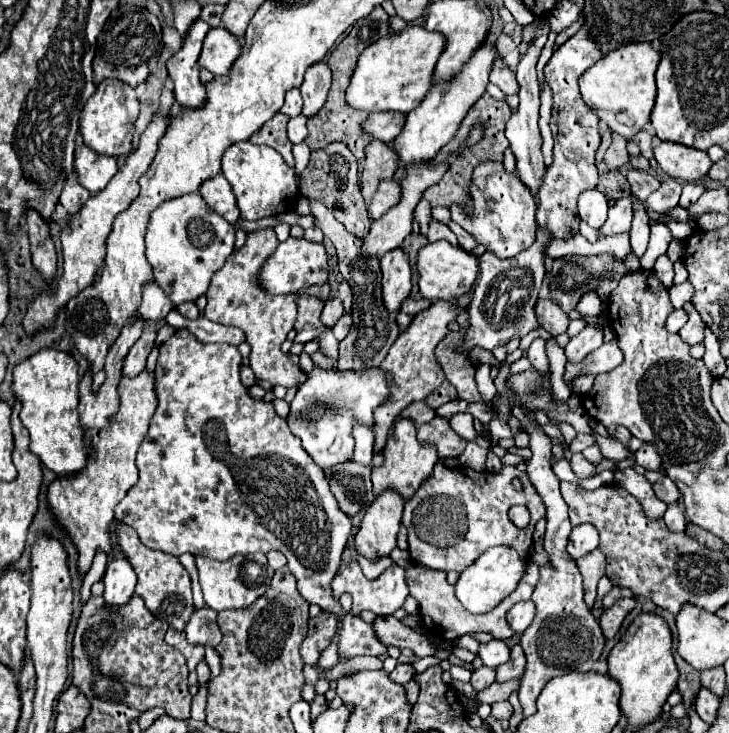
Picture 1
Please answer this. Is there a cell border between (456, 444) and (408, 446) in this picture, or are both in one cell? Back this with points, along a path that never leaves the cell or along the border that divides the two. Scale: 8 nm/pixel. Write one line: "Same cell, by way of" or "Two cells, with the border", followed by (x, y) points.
Two cells, with the border (417, 427), (418, 441), (422, 445), (428, 445), (428, 447), (435, 447), (435, 450), (439, 455), (439, 459)

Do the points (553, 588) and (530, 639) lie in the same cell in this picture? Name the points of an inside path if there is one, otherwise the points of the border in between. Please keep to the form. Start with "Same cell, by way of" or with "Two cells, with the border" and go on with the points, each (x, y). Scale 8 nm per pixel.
Same cell, by way of (542, 613)

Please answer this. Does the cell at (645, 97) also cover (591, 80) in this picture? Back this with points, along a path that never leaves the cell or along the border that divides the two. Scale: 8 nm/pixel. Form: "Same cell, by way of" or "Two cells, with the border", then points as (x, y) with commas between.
Same cell, by way of (616, 96)

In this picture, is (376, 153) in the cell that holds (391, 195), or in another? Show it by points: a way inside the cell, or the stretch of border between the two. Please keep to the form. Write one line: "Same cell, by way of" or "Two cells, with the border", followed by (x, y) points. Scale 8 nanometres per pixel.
Two cells, with the border (367, 204), (371, 203), (371, 198), (375, 195), (376, 189), (382, 181), (393, 179)

